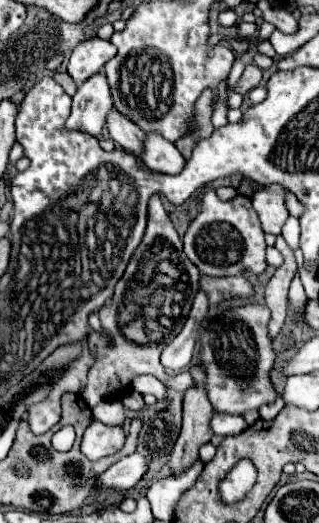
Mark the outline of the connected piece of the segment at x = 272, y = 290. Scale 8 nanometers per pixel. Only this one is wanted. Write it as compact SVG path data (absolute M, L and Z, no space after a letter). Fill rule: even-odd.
M284 237L276 239L276 249L282 253L284 265L280 269L276 269L274 277L268 281L266 291L264 291L266 305L268 305L270 313L272 313L270 323L268 323L268 335L270 335L270 339L276 339L278 333L282 331L282 325L284 325L284 319L286 319L286 307L288 307L288 299L286 299L288 287L290 287L296 271L298 271L294 253L286 245Z

